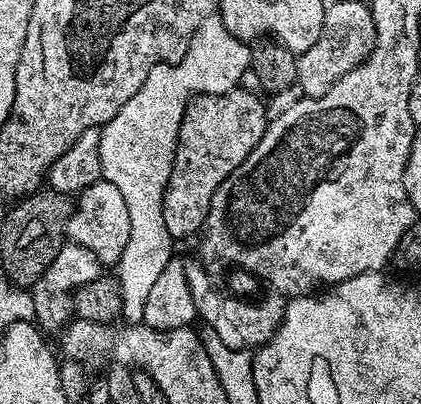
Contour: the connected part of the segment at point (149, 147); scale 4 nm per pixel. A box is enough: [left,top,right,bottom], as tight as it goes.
[99,16,251,323]

